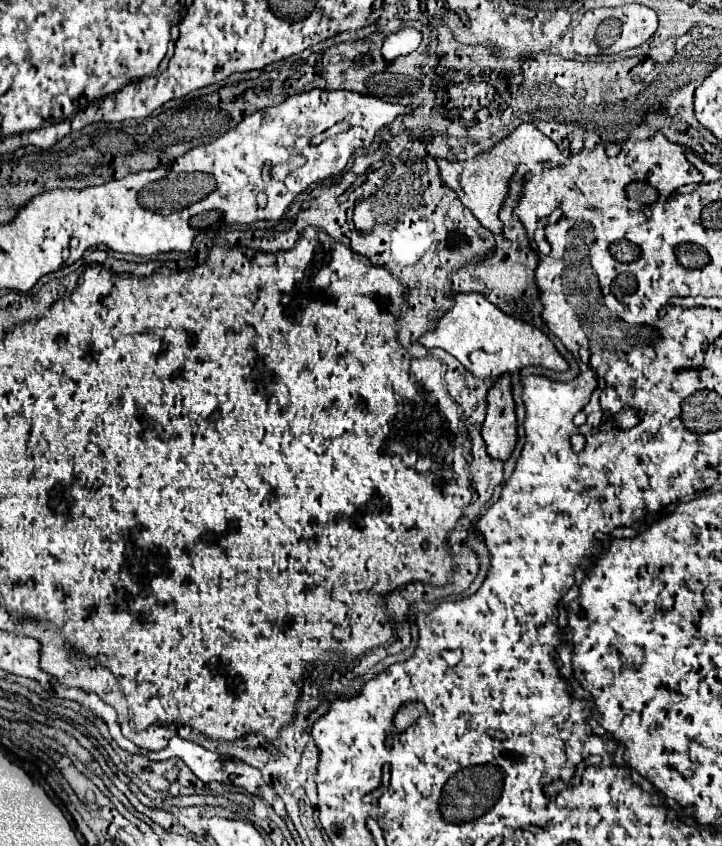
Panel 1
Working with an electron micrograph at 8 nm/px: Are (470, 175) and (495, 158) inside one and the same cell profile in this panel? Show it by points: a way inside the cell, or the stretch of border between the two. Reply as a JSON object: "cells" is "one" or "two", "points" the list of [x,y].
{"cells":"one","points":[[482,167]]}

